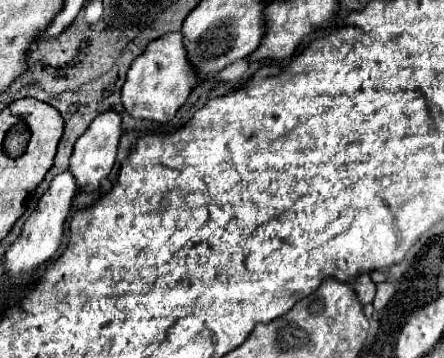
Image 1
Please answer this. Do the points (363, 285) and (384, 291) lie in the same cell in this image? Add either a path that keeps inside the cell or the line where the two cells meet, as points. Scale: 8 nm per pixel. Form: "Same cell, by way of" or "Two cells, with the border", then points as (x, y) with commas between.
Two cells, with the border (370, 307), (375, 297), (376, 284)

